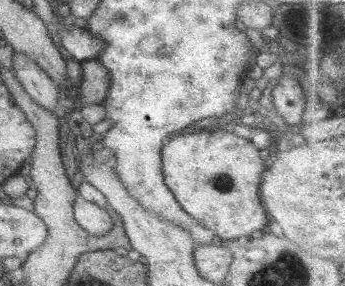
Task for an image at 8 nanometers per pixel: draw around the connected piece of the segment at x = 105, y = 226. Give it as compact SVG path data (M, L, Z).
M76 196L74 200L74 218L90 234L102 236L112 230L112 217L105 208Z

